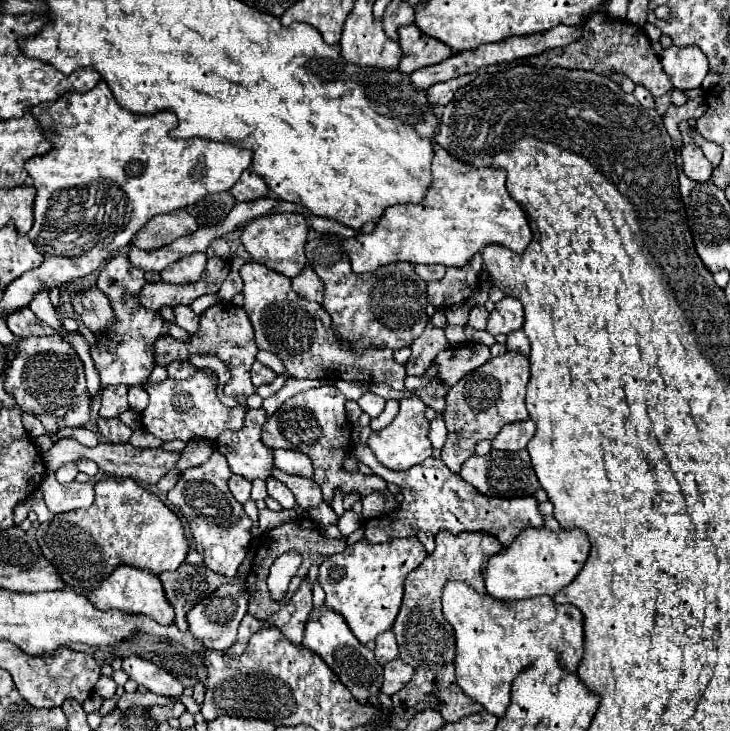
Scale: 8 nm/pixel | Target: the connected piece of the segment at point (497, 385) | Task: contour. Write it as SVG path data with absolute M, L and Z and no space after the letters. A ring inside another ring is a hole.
M505 352L503 356L491 358L479 370L465 374L445 396L445 424L449 430L447 442L441 452L441 460L451 472L459 472L463 462L475 454L477 442L489 438L493 440L509 422L527 420L525 408L525 386L529 382L529 358L515 352Z

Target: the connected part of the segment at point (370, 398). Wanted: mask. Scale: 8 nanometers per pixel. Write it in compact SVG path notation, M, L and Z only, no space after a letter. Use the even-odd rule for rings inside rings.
M373 392L363 394L363 396L359 398L359 402L357 402L357 404L359 404L359 406L363 408L363 412L367 412L371 418L379 416L379 414L383 412L383 408L385 408L385 400L383 400L381 396L373 394Z

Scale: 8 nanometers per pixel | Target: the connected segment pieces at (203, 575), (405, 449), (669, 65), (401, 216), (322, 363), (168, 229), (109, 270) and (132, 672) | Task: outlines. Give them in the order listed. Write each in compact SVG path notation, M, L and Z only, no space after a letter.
M181 564L173 572L159 574L159 578L165 588L167 600L175 608L175 626L183 632L187 630L187 618L185 618L187 610L199 604L221 584L231 582L231 578L215 574L207 566L191 566L191 564Z
M417 396L407 398L401 402L401 410L395 416L395 420L381 432L373 432L369 436L369 448L373 450L373 454L377 456L377 460L383 466L387 466L391 470L407 470L431 456L433 448L429 442L429 420L425 418L425 408L427 406L421 398L417 398Z
M671 46L661 52L661 64L673 86L679 90L699 88L709 70L707 58L699 46Z
M433 142L433 152L435 152L435 158L433 158L433 166L431 166L431 186L427 188L427 194L421 202L417 204L395 204L395 206L389 206L389 210L385 210L381 214L381 218L377 220L375 224L375 230L369 232L369 234L355 234L353 238L345 238L341 244L345 248L345 252L349 254L349 260L351 260L351 268L355 274L363 274L363 272L375 272L377 268L385 266L385 264L391 264L395 260L405 260L405 262L411 262L411 264L443 264L443 266L465 266L473 254L481 252L485 244L503 244L507 246L509 250L513 252L523 252L527 246L527 242L531 242L531 228L529 228L529 222L525 218L525 212L523 208L509 196L507 188L505 188L505 170L503 168L473 168L473 166L467 166L467 164L461 164L459 160L453 160L437 142Z
M255 260L245 262L239 270L245 286L245 312L255 328L255 342L259 350L267 350L283 360L285 368L293 378L329 378L329 380L349 380L361 384L383 382L393 390L405 390L405 366L395 362L393 352L367 350L363 354L353 354L339 338L331 332L331 318L321 304L307 302L303 296L291 290L291 280Z
M177 210L171 214L163 214L163 216L159 214L151 218L151 222L143 226L143 230L135 234L133 246L141 250L159 250L161 246L167 246L181 236L193 234L197 228L199 224L195 222L195 218L187 214L185 210Z
M119 254L119 256L111 258L99 274L97 288L103 294L107 294L107 298L111 300L111 306L115 310L115 316L117 316L117 322L113 326L115 330L111 334L107 334L107 338L101 338L91 348L91 358L101 376L101 386L109 386L109 384L137 386L137 384L143 384L149 378L151 370L155 368L153 342L159 336L167 334L167 328L163 326L161 318L153 310L147 310L139 304L137 294L143 286L145 286L143 270L131 266L127 254Z
M139 656L123 658L123 670L127 672L131 680L135 680L137 684L143 684L147 690L155 694L161 694L161 696L181 696L183 694L183 686L177 682L177 678L173 678L165 670L157 668L155 664Z

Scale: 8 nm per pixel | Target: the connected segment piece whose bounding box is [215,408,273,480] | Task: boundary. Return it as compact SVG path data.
M247 410L247 424L243 430L227 430L215 440L215 446L225 454L233 474L247 480L267 480L273 470L273 450L261 442L261 426L265 424L265 410Z

